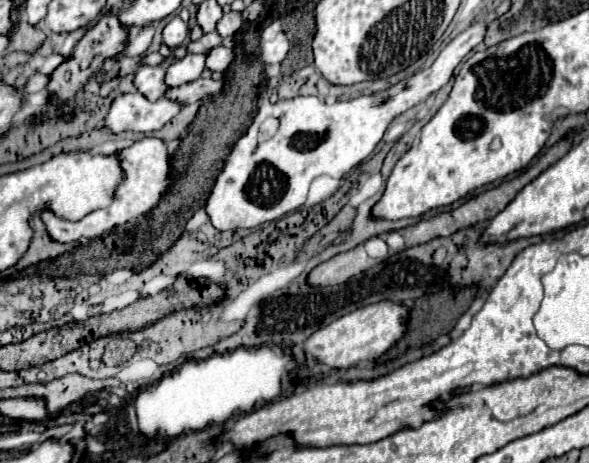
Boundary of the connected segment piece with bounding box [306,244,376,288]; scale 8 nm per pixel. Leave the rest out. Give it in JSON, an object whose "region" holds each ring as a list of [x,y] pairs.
{"region":[[[356,246],[348,252],[342,252],[322,264],[318,264],[306,278],[308,286],[336,286],[346,282],[348,278],[372,268],[376,260],[368,258],[364,246]]]}

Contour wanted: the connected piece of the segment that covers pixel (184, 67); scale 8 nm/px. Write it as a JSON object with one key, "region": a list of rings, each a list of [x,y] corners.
{"region":[[[188,54],[182,60],[170,64],[164,78],[166,86],[182,86],[198,80],[200,74],[204,72],[204,60],[206,54]]]}

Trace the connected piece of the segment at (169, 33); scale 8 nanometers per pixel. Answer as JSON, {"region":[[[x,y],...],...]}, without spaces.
{"region":[[[174,16],[166,26],[164,26],[164,32],[162,32],[162,40],[168,48],[178,48],[184,38],[188,36],[188,24],[182,22],[178,16]]]}

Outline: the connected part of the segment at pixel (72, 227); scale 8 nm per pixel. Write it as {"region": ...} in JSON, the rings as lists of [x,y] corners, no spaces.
{"region":[[[144,138],[144,140],[138,140],[136,144],[132,144],[130,148],[120,150],[120,166],[126,172],[126,176],[120,182],[120,186],[116,190],[116,196],[114,196],[114,202],[108,208],[96,210],[96,212],[88,214],[86,218],[82,218],[78,222],[56,218],[52,212],[42,212],[40,218],[46,224],[48,234],[52,236],[52,240],[76,242],[80,238],[98,238],[106,232],[112,232],[120,224],[124,224],[128,220],[136,220],[138,216],[156,208],[160,204],[162,196],[174,184],[172,166],[170,166],[170,152],[168,152],[166,144],[158,138]]]}

